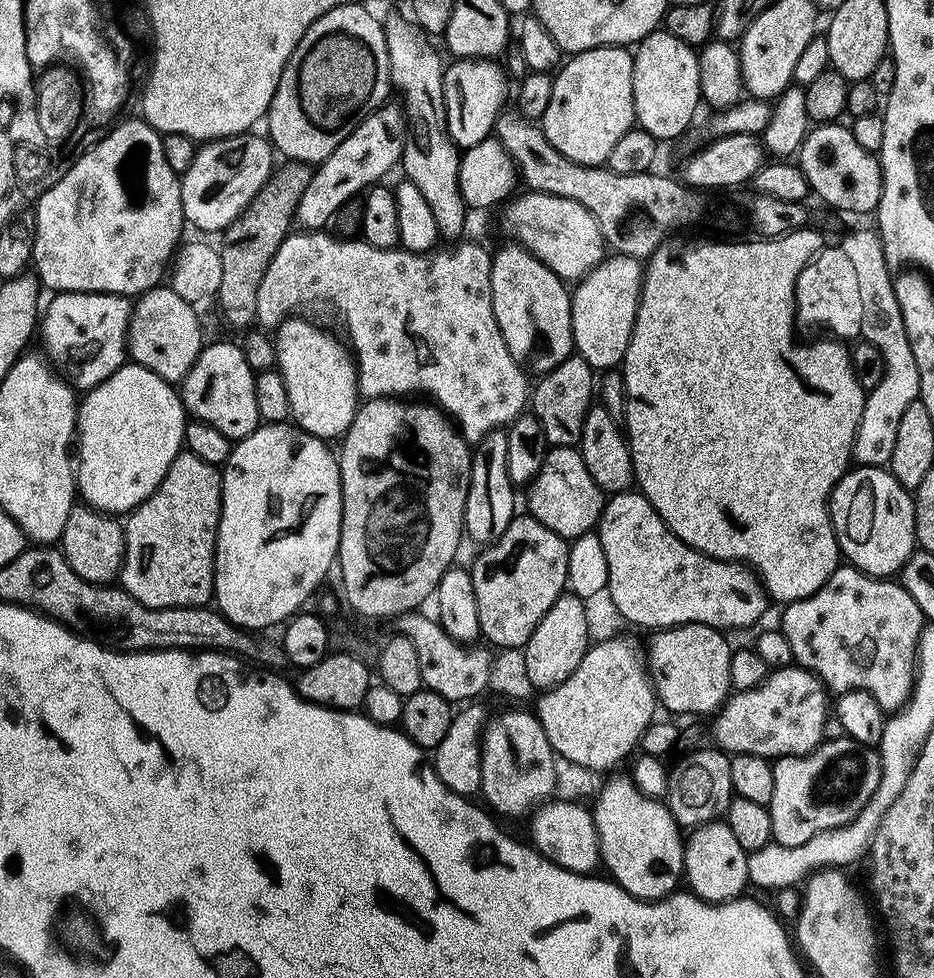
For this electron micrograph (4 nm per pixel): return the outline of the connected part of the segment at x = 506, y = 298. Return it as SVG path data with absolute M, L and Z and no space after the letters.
M508 242L492 256L492 305L498 330L525 372L539 378L573 355L572 297L560 280L533 252Z

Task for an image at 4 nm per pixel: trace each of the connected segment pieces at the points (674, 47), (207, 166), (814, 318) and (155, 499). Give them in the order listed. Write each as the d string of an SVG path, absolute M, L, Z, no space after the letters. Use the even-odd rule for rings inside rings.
M666 30L650 33L634 48L632 89L635 123L658 142L678 139L691 126L696 107L702 104L697 49Z
M241 134L226 136L218 140L209 140L201 143L196 149L194 158L188 163L188 169L180 176L180 193L182 194L182 210L185 221L204 232L223 233L246 210L246 206L262 190L262 186L272 176L274 167L274 149L263 135Z
M828 246L821 249L808 262L808 264L799 272L799 276L796 279L796 315L797 323L800 323L806 328L824 328L830 330L831 335L838 337L842 340L857 339L858 337L864 337L864 304L862 298L859 296L859 279L856 276L854 266L848 265L846 254L841 251L838 246ZM844 271L844 280L840 282L835 276L841 274Z
M181 450L170 462L158 490L127 513L122 524L124 565L118 584L138 602L148 608L202 608L213 599L216 536L224 505L221 475L217 465Z

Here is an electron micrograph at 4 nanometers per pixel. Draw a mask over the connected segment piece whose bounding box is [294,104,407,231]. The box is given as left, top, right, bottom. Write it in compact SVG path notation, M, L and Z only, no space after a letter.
M391 104L381 105L370 112L355 130L337 146L330 157L317 165L305 193L299 199L294 220L303 231L321 231L330 218L360 190L366 190L401 161L407 123L403 109Z

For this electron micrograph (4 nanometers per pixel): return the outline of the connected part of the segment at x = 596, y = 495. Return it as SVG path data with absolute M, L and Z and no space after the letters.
M549 447L544 454L544 461L538 474L527 485L527 511L542 522L554 534L563 536L571 542L577 536L585 536L599 525L600 516L604 513L605 493L590 478L583 458L575 447Z

